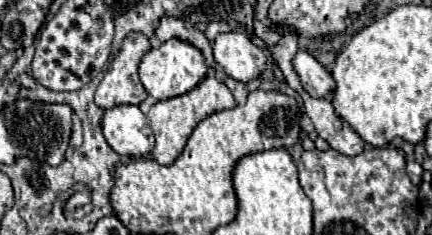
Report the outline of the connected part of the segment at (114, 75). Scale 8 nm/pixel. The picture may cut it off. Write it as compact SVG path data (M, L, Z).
M131 32L123 40L121 50L95 90L95 104L99 108L107 110L119 104L141 104L147 98L147 92L137 76L137 64L149 48L149 38L139 32Z

